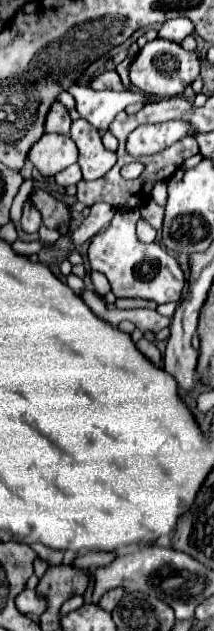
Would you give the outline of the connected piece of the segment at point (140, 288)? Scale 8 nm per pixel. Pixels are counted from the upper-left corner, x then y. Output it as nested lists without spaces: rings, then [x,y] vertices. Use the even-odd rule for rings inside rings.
[[[118,210],[104,232],[98,232],[90,240],[88,262],[92,270],[102,272],[116,298],[146,298],[158,304],[164,302],[180,302],[184,290],[184,274],[174,260],[160,244],[150,242],[144,244],[136,236],[136,222],[140,218],[140,210]]]

